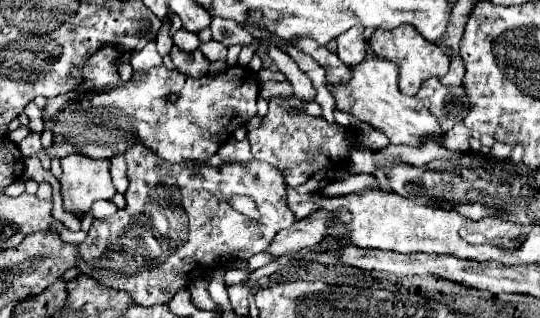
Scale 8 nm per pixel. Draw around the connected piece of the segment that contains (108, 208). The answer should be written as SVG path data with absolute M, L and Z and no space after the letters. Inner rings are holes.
M98 201L91 207L91 213L94 218L106 218L118 210L117 206L111 201ZM98 205L100 206L98 208Z

